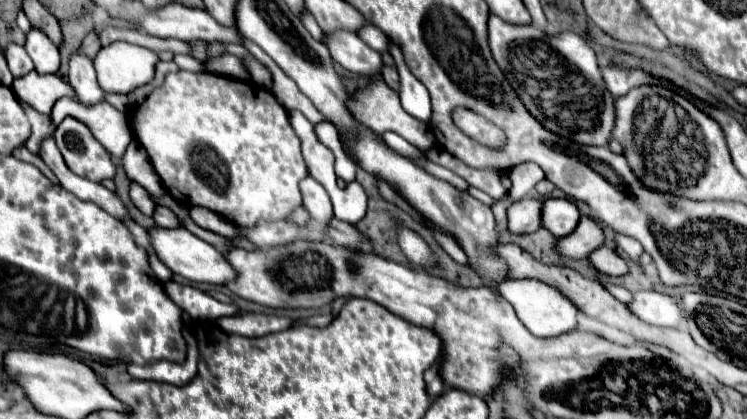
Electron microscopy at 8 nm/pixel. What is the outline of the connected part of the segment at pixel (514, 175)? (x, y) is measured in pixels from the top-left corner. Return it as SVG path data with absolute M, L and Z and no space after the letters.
M524 162L512 168L508 177L512 182L509 196L512 202L516 202L532 194L534 186L544 180L544 172L534 162Z

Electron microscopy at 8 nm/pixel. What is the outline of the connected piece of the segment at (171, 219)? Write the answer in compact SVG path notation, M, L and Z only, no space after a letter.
M156 206L156 214L152 218L160 228L178 228L180 226L176 214L170 212L168 208L162 208L162 206Z

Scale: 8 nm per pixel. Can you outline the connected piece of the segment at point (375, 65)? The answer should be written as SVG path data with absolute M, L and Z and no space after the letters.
M336 30L332 34L324 34L322 42L328 46L332 60L354 74L372 76L382 70L380 54L376 54L376 50L370 50L370 46L366 46L352 32Z

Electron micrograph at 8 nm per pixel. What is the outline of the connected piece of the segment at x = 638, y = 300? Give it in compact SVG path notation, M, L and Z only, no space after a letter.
M634 292L628 310L646 324L678 328L684 324L684 312L680 302L660 292Z

